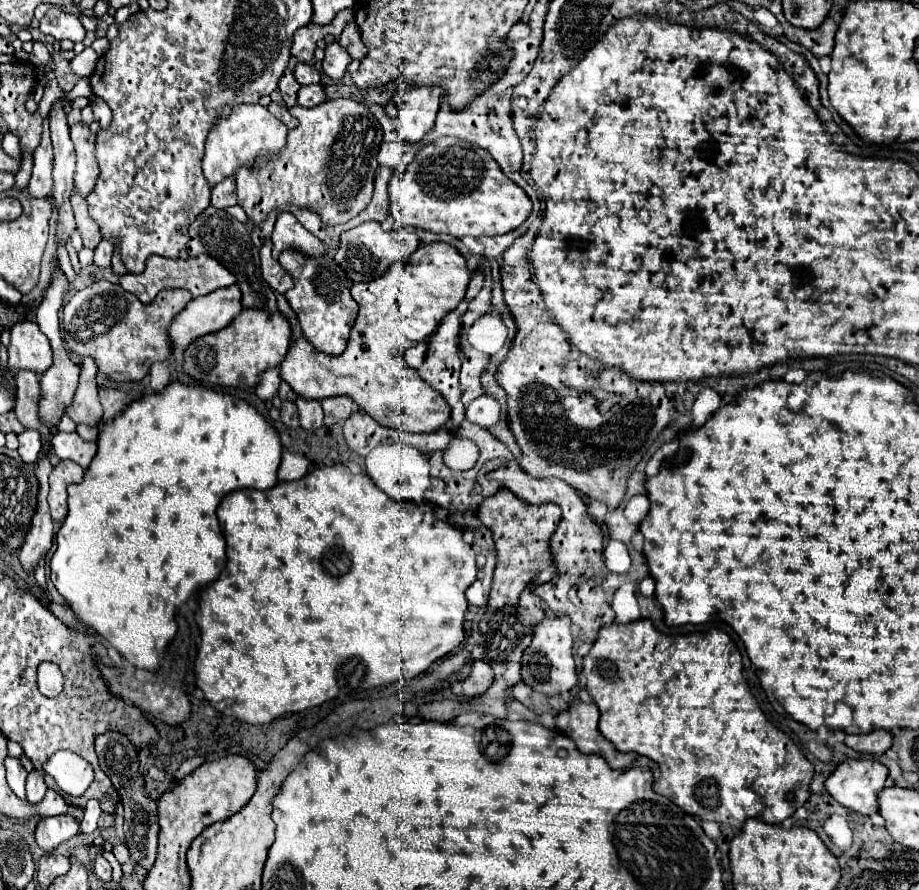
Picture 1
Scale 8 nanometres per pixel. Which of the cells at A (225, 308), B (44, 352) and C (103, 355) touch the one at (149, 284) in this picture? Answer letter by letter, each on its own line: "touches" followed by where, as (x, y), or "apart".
A: touches (214, 290)
B: apart
C: touches (156, 295)

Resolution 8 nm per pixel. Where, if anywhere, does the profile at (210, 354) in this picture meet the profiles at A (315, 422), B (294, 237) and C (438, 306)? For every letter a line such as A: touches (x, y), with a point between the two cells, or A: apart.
A: apart
B: apart
C: touches (285, 354)

